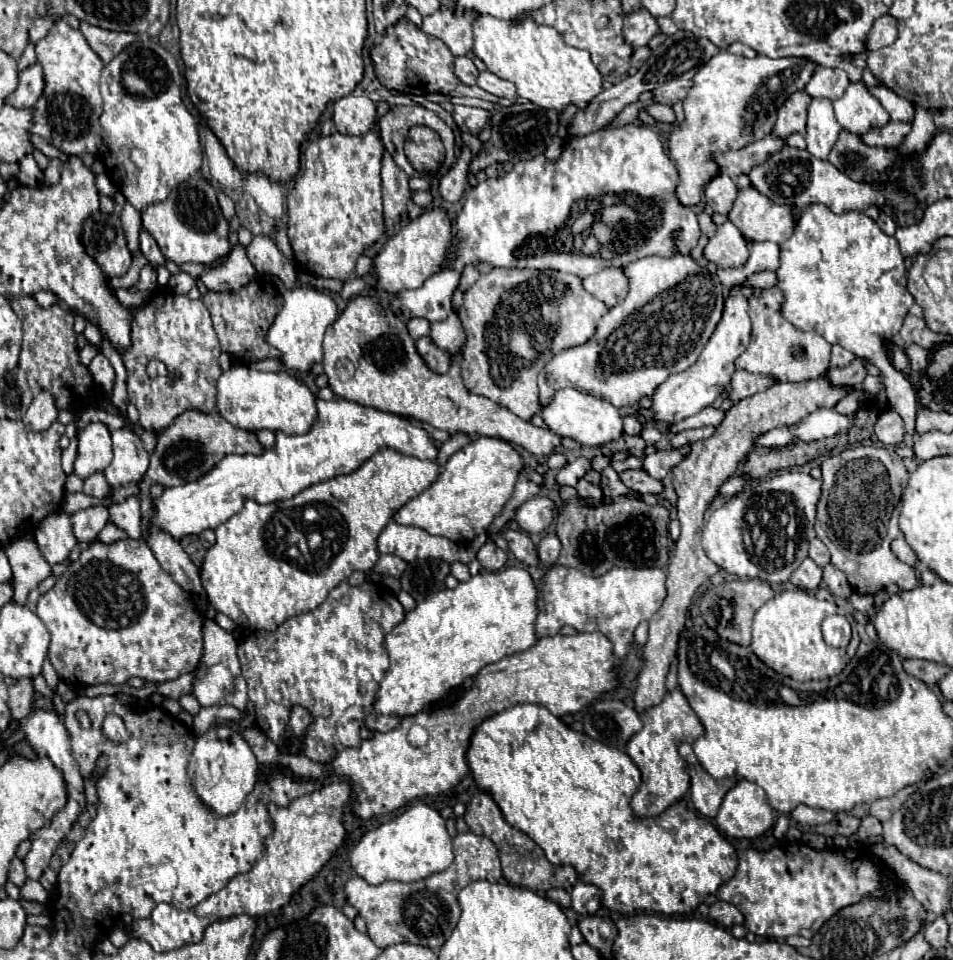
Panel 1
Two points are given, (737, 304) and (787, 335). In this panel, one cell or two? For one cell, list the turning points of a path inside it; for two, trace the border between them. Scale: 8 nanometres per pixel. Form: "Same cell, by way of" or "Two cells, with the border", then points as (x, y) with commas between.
Two cells, with the border (737, 369), (735, 361), (742, 352), (746, 351), (751, 340), (750, 300), (753, 297), (758, 297), (764, 291)

